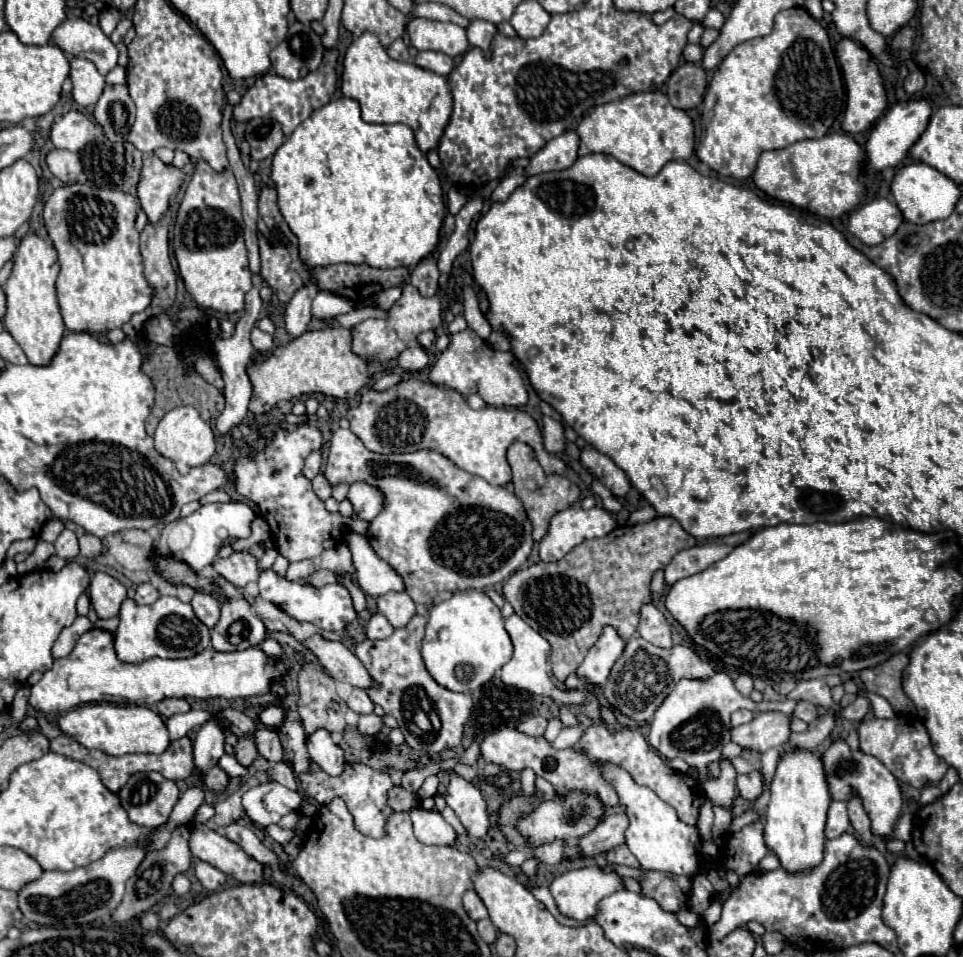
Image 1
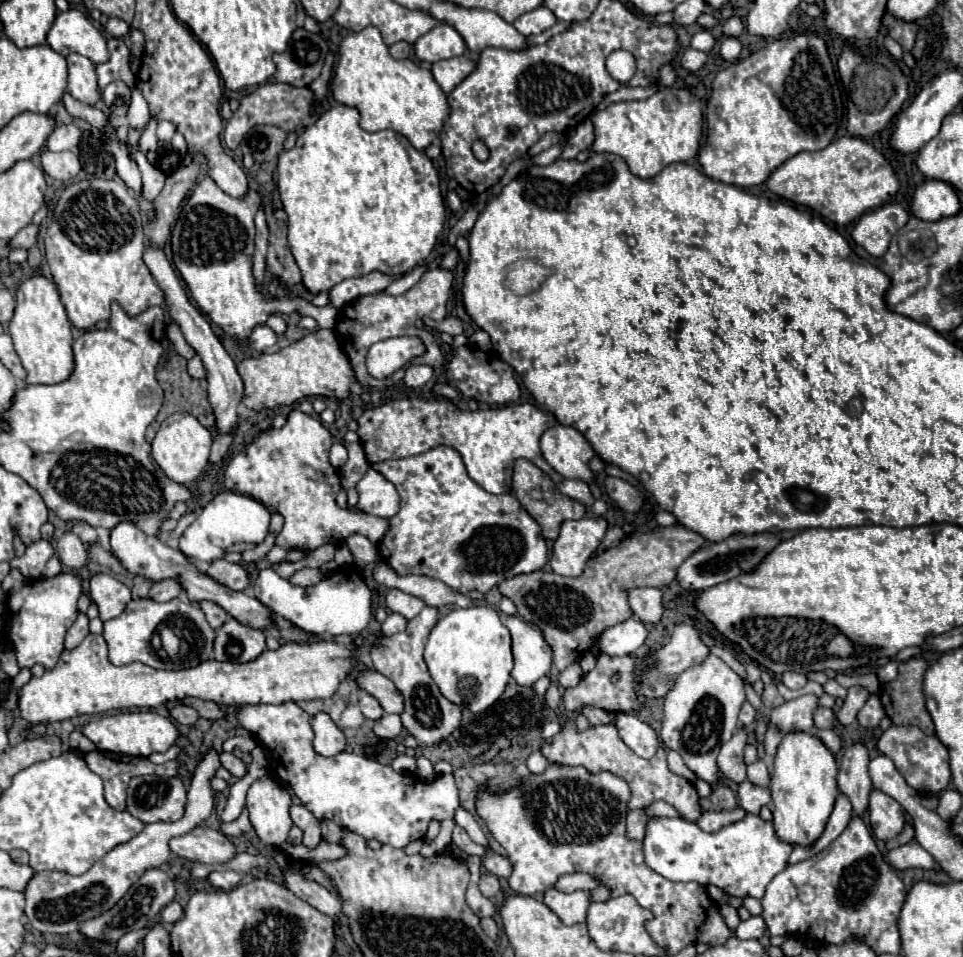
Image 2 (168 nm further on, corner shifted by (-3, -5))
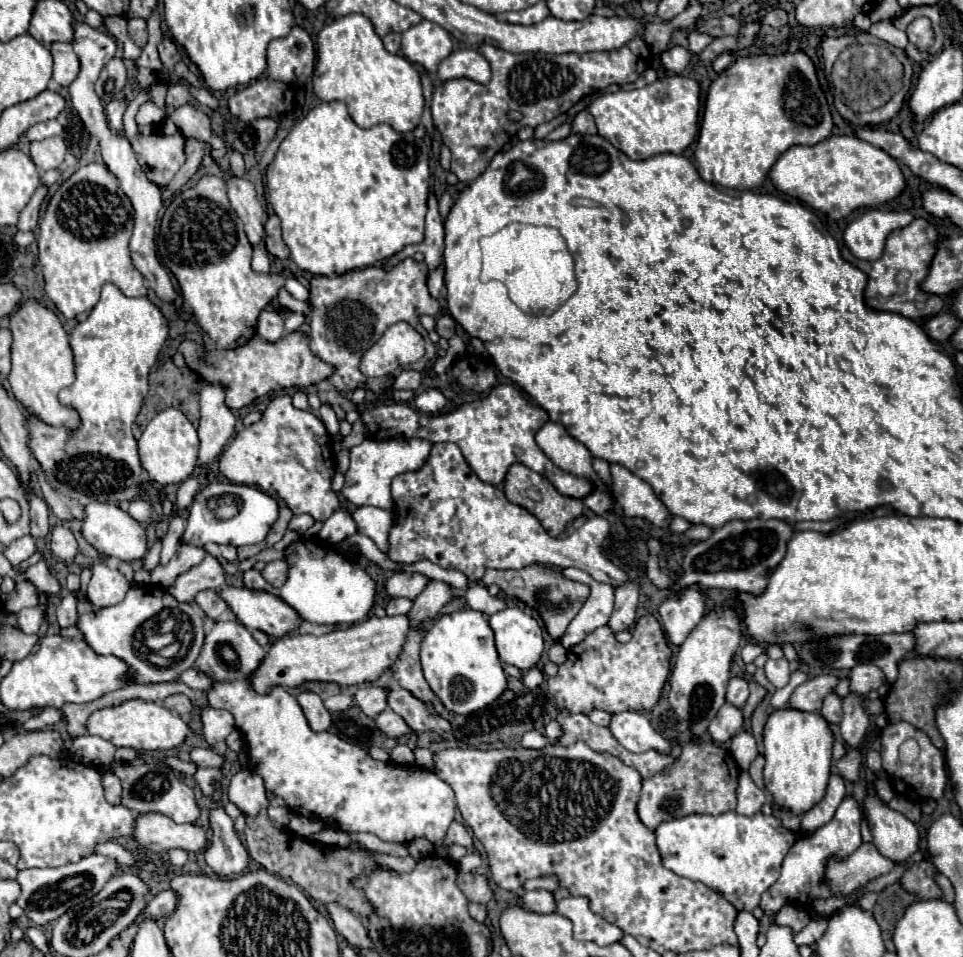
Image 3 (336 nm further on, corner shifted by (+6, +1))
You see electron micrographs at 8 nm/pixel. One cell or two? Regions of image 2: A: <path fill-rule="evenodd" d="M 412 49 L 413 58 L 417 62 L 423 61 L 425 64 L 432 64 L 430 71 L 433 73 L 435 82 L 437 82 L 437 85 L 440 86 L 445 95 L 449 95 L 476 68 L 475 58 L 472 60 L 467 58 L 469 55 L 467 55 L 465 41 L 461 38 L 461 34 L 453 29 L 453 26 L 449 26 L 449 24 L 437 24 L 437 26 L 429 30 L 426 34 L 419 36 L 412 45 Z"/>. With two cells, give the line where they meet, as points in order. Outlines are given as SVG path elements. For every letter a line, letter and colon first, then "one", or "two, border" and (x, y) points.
A: two, border (466, 54), (439, 59), (432, 64)

